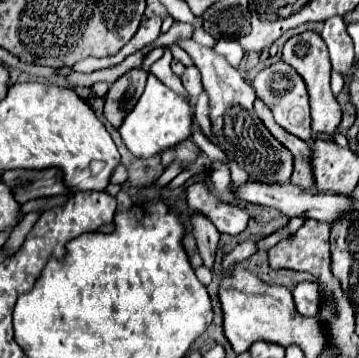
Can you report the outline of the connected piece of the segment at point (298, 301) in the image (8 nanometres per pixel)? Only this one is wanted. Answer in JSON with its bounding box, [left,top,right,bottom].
[291,282,321,316]

